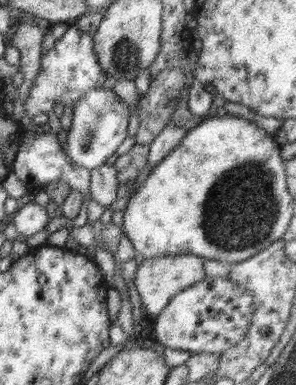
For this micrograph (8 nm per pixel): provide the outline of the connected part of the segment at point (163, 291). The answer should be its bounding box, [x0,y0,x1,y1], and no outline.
[133,254,206,319]

